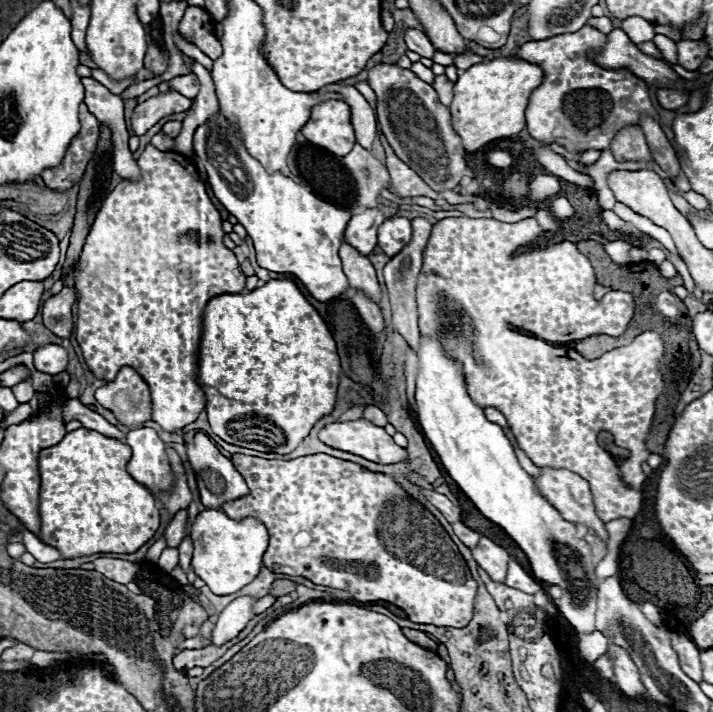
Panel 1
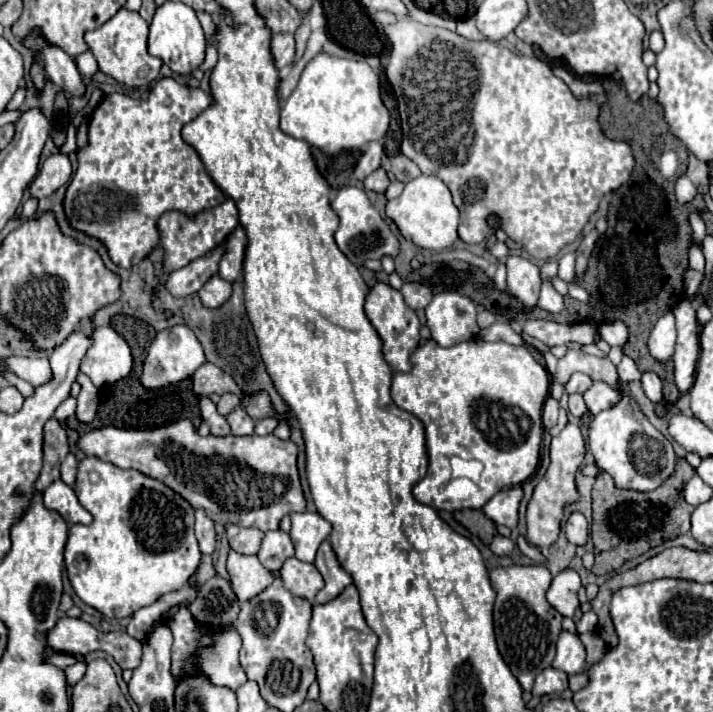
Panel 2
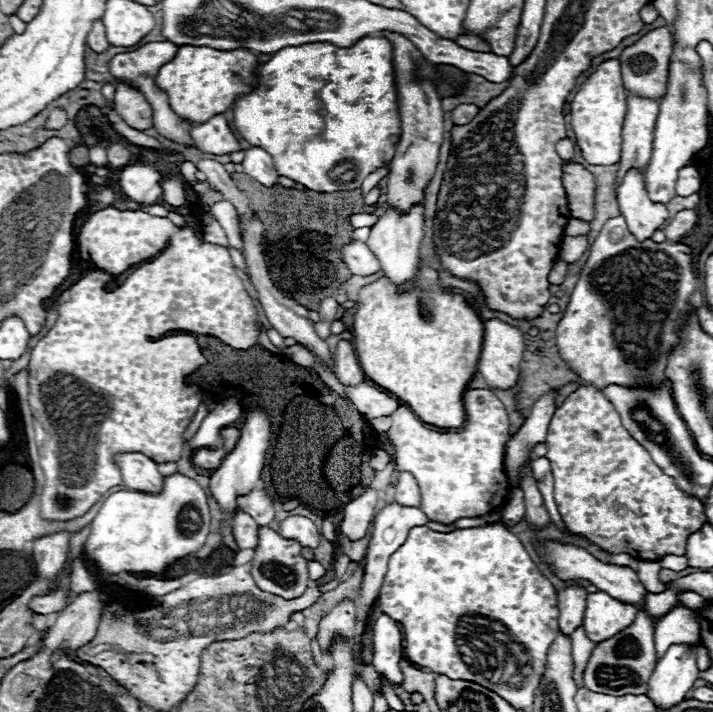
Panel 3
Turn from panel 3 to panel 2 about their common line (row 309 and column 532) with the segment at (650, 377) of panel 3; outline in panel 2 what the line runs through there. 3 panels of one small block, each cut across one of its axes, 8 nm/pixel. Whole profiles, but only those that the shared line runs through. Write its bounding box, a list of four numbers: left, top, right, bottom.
[490,566,562,692]

